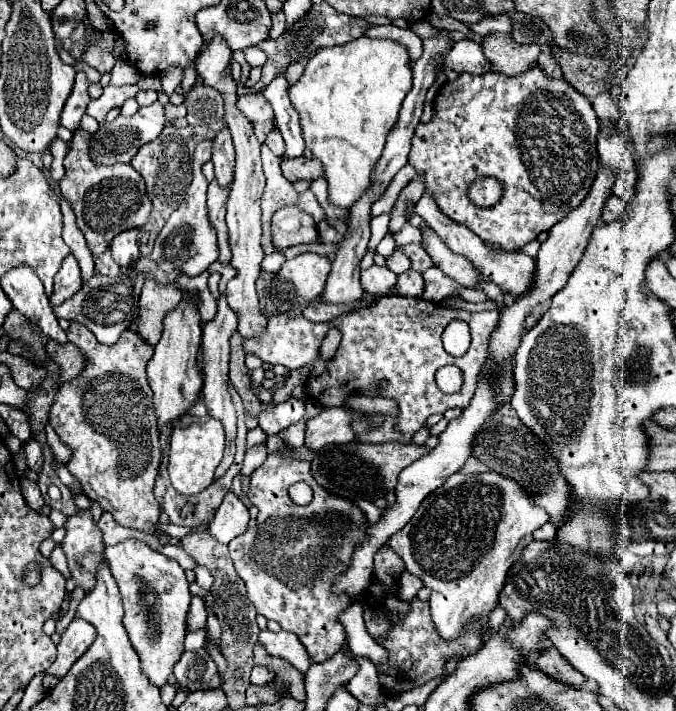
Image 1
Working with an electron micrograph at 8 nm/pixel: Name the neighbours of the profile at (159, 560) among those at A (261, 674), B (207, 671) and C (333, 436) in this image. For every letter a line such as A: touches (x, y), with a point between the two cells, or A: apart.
A: apart
B: touches (178, 661)
C: apart

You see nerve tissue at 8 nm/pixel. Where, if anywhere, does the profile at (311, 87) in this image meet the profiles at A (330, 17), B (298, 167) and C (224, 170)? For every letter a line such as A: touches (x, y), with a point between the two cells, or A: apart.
A: touches (337, 44)
B: touches (322, 165)
C: apart

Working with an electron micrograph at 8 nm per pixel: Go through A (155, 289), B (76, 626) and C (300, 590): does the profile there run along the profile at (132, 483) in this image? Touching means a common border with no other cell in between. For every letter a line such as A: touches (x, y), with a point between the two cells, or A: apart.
A: touches (143, 338)
B: apart
C: apart

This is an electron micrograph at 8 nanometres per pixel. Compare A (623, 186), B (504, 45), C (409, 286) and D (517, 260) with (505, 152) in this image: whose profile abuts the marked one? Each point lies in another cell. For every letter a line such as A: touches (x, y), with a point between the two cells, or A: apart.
A: touches (596, 147)
B: touches (513, 75)
C: apart
D: touches (456, 222)

